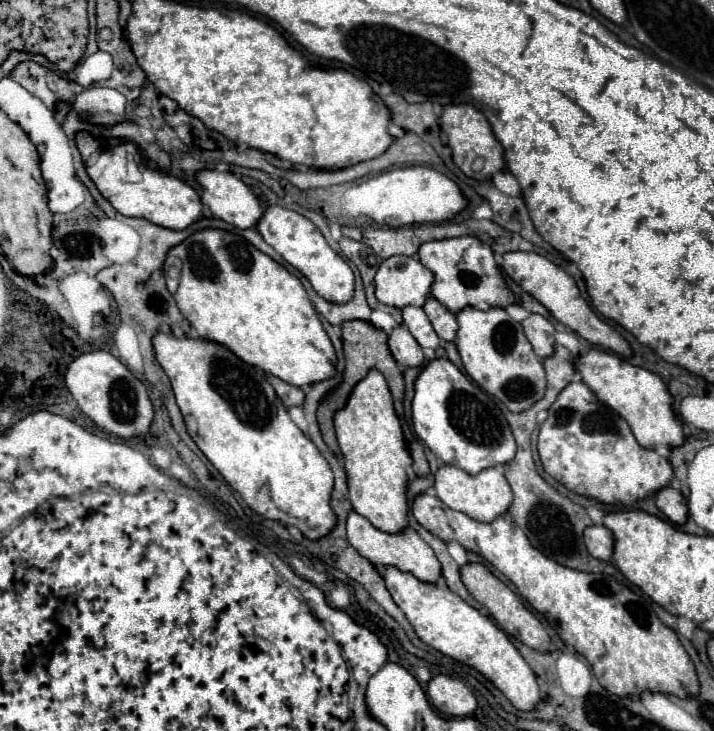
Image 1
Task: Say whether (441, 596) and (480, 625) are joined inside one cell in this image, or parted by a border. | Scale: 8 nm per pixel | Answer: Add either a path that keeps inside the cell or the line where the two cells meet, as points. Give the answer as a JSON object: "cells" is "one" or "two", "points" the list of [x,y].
{"cells":"one","points":[[457,623]]}

